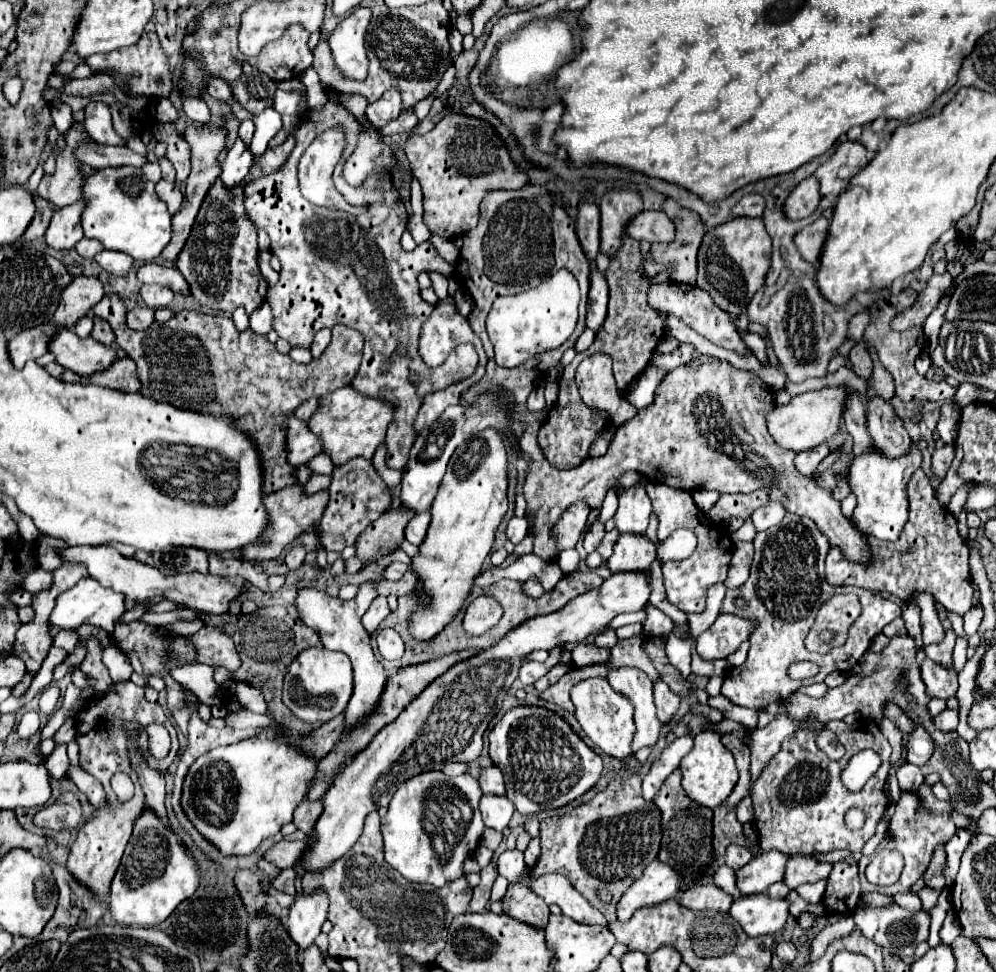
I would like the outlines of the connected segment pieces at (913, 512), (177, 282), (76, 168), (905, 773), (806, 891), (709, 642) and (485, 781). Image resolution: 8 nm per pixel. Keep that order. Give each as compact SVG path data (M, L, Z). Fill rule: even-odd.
M917 469L913 473L907 485L907 497L909 497L909 521L901 531L899 541L889 543L875 537L871 539L867 533L863 533L871 553L871 561L867 565L853 563L841 553L841 549L831 547L825 561L827 581L831 585L857 585L873 593L887 591L897 595L901 601L913 599L917 591L927 591L933 595L935 601L945 605L945 609L963 615L965 611L971 609L973 589L969 575L969 547L965 539L959 535L957 521L937 501L937 493L923 469ZM907 541L911 541L909 549L915 551L907 551Z
M147 263L139 269L137 273L141 283L159 283L169 287L175 295L189 295L189 285L183 279L183 275L179 273L177 267L169 267L169 265L155 265L155 263Z
M69 129L67 145L63 153L57 157L55 173L43 175L37 189L37 193L43 199L53 201L57 209L71 205L81 197L81 177L85 177L85 173L81 169L81 161L73 157L73 145L77 145L77 141L89 141L89 145L95 145L83 129Z
M911 765L911 769L897 769L897 779L903 791L915 793L923 785L923 773L917 765Z
M817 881L817 883L813 883L813 885L801 885L801 887L797 889L797 893L799 893L799 897L803 897L807 903L819 903L821 897L823 897L823 893L825 893L825 883L827 883L827 881Z
M719 615L717 621L697 637L697 653L705 661L725 659L749 639L753 625L737 615Z
M497 767L483 769L481 775L479 775L479 785L481 785L483 793L497 793L497 795L505 795L505 781L503 781L501 769L497 769Z

